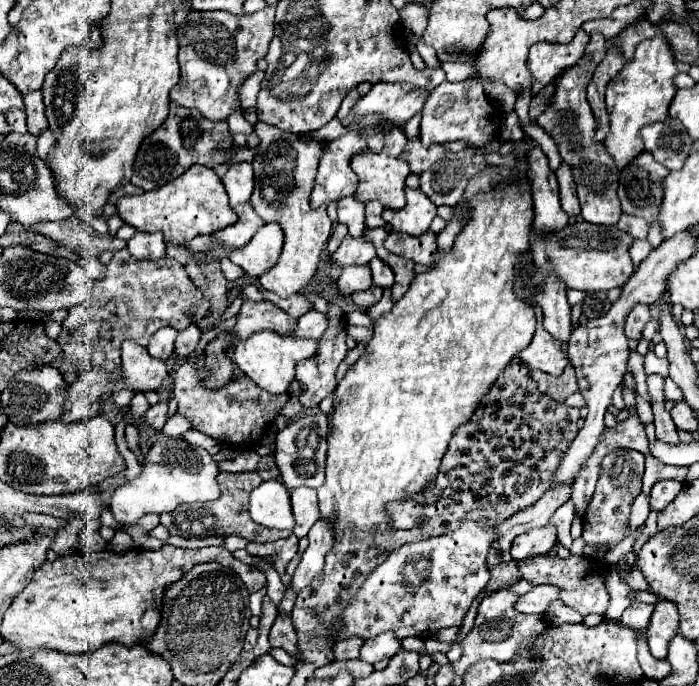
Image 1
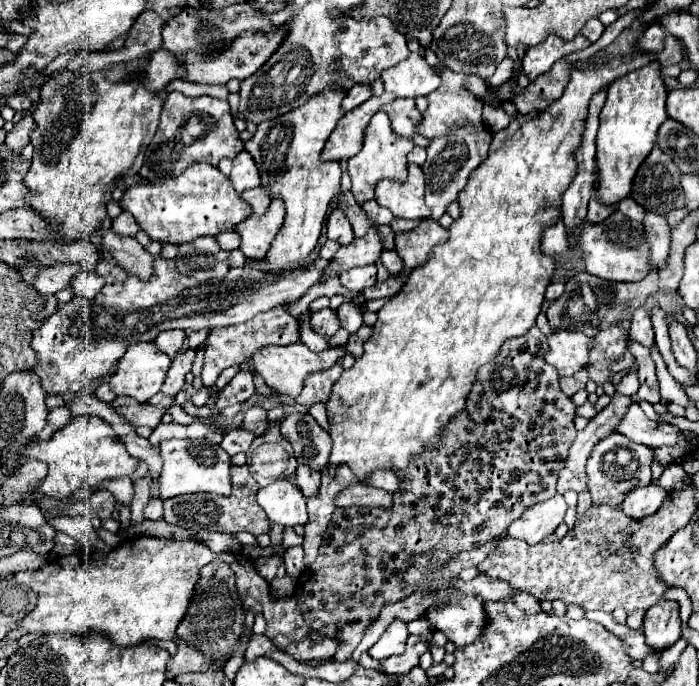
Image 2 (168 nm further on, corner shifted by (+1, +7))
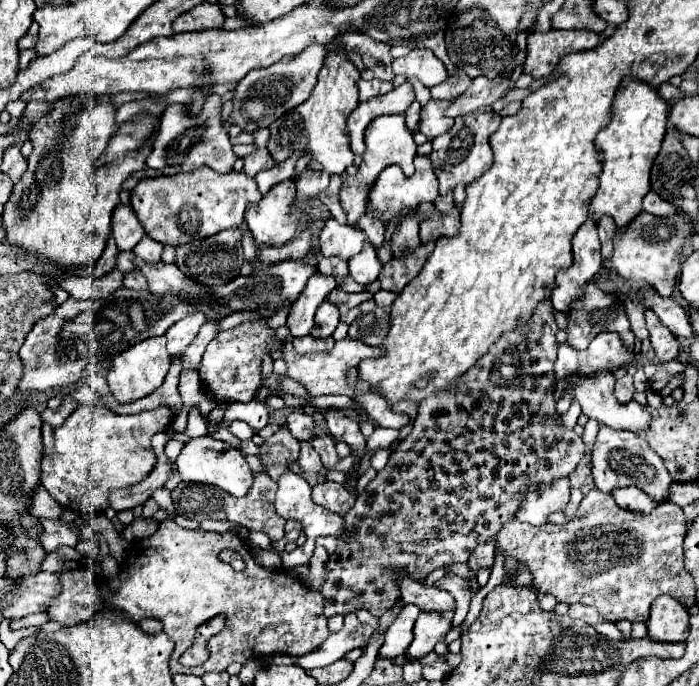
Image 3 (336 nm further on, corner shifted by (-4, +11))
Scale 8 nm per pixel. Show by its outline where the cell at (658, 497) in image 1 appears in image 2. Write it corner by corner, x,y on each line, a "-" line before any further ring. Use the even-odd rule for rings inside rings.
648,485
640,489
632,489
622,503
622,511
632,519
644,519
652,513
656,513
666,499
666,489
660,485

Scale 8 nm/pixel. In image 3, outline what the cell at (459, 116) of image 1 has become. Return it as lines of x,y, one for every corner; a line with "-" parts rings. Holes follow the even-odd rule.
431,99
425,107
421,107
421,117
419,117
419,131
431,141
437,135
445,133
451,125
453,119
445,117
445,109
451,101
439,101
439,99

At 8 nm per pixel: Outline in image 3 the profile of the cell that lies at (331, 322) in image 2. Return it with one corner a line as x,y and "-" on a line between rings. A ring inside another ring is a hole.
321,303
315,313
315,325
311,329
311,335
315,339
327,339
329,335
333,335
337,323
339,323
337,307
333,303

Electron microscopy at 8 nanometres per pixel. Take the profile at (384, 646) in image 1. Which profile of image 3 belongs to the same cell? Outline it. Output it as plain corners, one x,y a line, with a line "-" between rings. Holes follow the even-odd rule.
415,605
403,607
397,621
385,633
385,643
381,645
379,657
397,657
407,651
407,647
413,641
413,625
417,621
417,615
419,615
419,611

